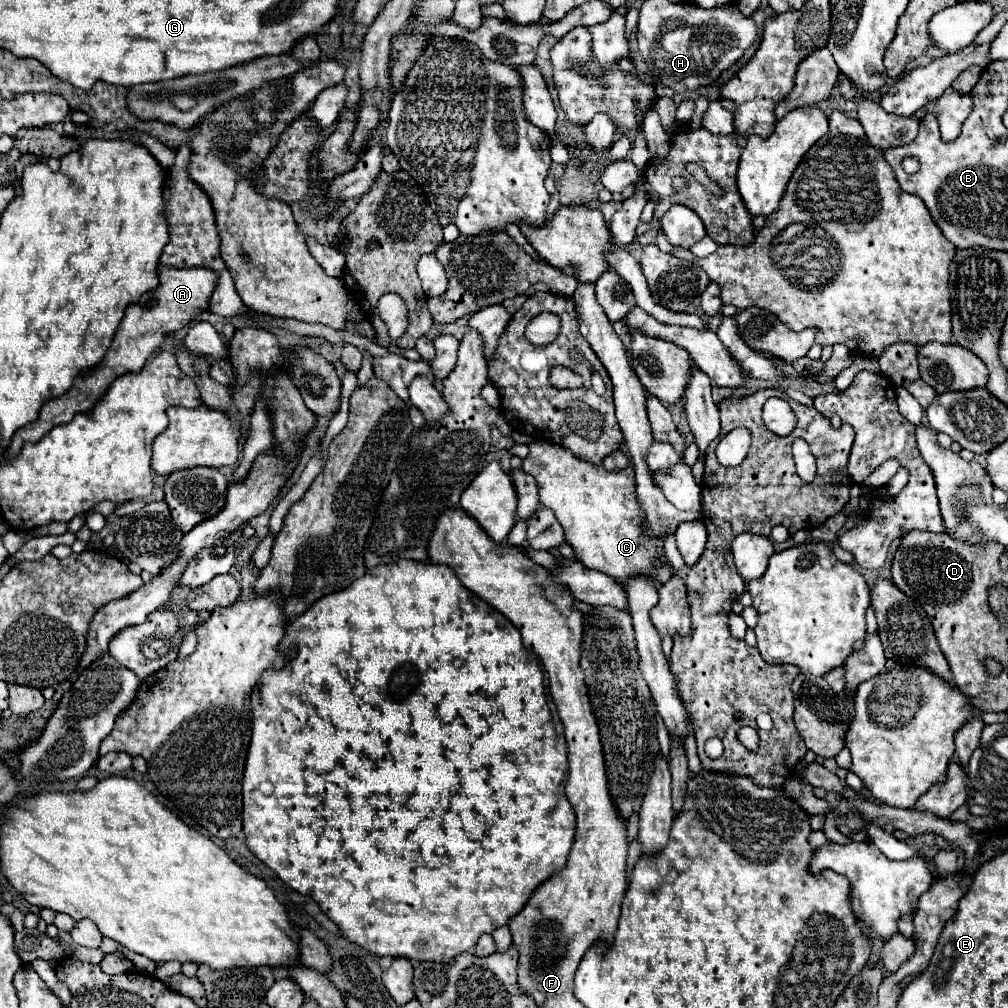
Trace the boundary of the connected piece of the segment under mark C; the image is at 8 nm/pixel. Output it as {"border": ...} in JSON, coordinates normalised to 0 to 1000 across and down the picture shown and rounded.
{"border":[[[538,437],[526,438],[524,444],[526,444],[526,448],[520,454],[518,466],[532,474],[536,498],[552,510],[554,518],[558,520],[558,524],[562,528],[563,540],[569,542],[573,556],[579,562],[595,565],[595,567],[611,573],[617,579],[623,579],[623,573],[629,569],[647,571],[653,575],[653,579],[661,577],[669,569],[667,562],[659,554],[657,538],[643,536],[643,532],[637,528],[637,508],[631,498],[631,488],[629,488],[631,480],[629,480],[629,464],[627,462],[623,462],[621,466],[603,468],[599,462],[589,462],[585,458],[579,458],[579,456],[567,452],[563,446],[560,446],[552,440],[546,440],[546,438],[538,438]]]}

